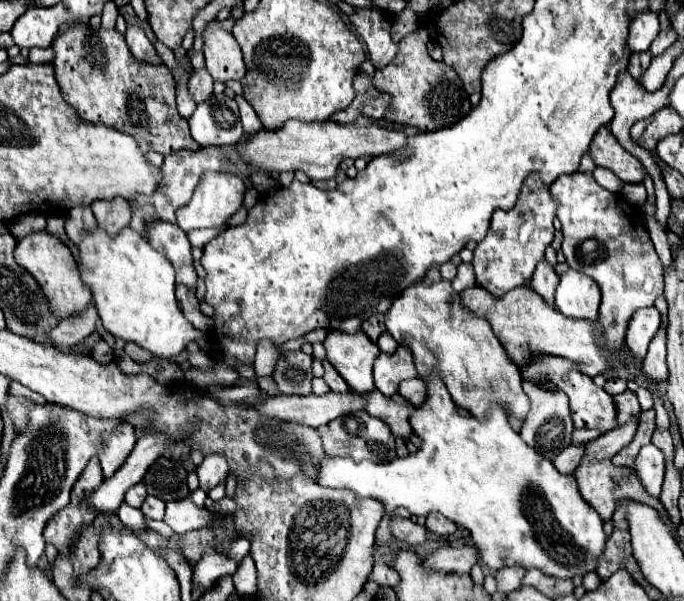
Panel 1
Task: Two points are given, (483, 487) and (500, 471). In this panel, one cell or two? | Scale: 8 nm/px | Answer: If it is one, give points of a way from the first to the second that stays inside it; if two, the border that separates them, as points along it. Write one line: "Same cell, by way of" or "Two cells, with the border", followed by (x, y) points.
Same cell, by way of (492, 481)

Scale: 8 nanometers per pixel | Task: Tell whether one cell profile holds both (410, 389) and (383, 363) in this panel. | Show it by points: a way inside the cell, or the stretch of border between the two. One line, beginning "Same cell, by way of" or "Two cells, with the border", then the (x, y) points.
Two cells, with the border (398, 393), (400, 382), (403, 382), (407, 379), (419, 377)

